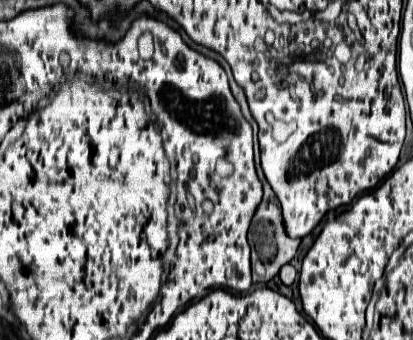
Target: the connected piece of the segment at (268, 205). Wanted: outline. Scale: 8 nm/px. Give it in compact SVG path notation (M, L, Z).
M259 174L261 180L263 180L263 188L265 188L265 196L263 196L263 202L261 206L257 208L255 212L255 218L251 222L251 230L249 230L249 244L251 244L251 250L253 250L253 262L261 262L263 266L263 272L257 274L253 272L253 278L255 278L255 284L257 282L269 282L271 278L275 278L281 270L281 266L285 266L287 262L293 260L293 256L297 254L297 248L301 244L301 240L293 240L287 236L285 232L285 226L283 226L283 220L281 220L281 204L275 196L275 192L271 190L271 186L267 184L267 180L263 178L263 174Z

